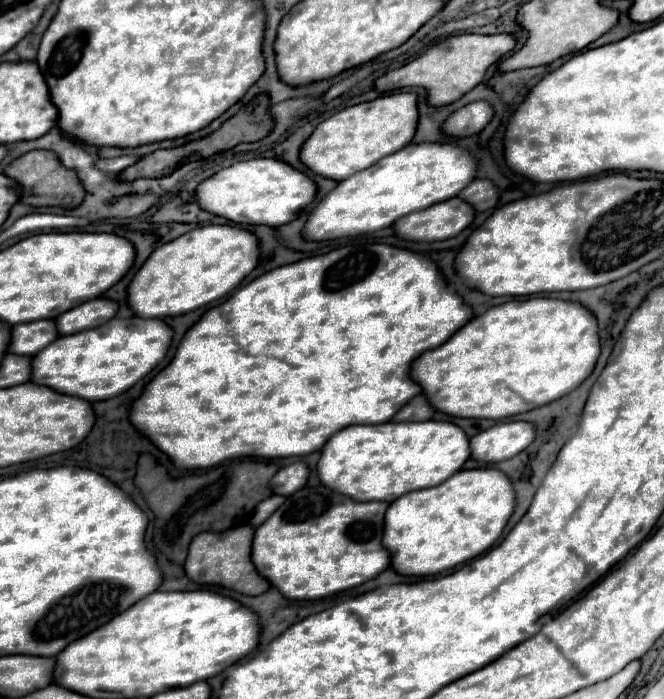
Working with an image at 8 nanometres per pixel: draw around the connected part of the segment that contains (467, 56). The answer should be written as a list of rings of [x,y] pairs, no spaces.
[[[457,34],[447,38],[445,42],[429,48],[423,56],[415,58],[413,62],[391,70],[383,74],[375,86],[379,92],[389,92],[389,90],[399,90],[399,88],[411,88],[411,86],[421,86],[429,94],[429,104],[431,106],[445,106],[461,96],[465,96],[469,90],[473,90],[479,82],[483,82],[485,72],[489,66],[497,64],[507,52],[511,52],[517,44],[517,38],[513,34]]]

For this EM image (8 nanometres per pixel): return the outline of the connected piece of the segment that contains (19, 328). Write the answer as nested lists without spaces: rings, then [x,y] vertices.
[[[37,320],[29,324],[13,326],[13,344],[9,352],[21,356],[35,356],[51,342],[59,338],[59,330],[55,320]]]

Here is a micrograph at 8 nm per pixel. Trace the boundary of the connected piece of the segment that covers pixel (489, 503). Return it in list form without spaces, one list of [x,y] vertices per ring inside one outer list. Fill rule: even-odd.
[[[497,468],[461,470],[439,486],[415,490],[391,502],[385,514],[383,544],[391,552],[397,572],[439,574],[485,552],[503,532],[513,508],[515,490],[505,472]]]

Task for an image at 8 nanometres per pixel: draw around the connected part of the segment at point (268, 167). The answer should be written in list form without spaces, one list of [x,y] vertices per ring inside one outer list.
[[[253,158],[223,168],[197,188],[199,204],[237,224],[283,226],[299,216],[317,196],[317,184],[301,170],[277,158]]]

